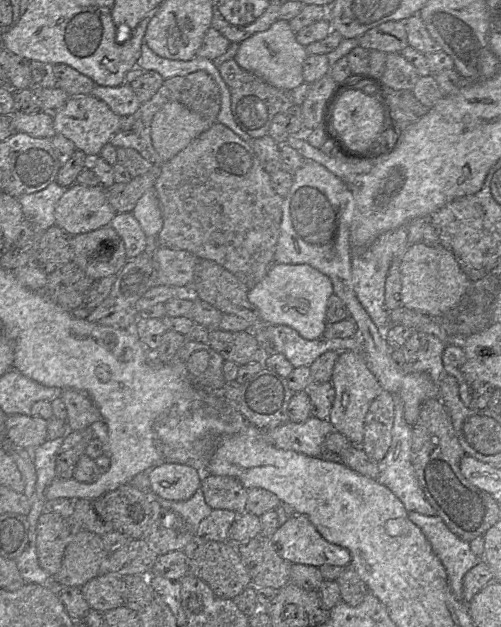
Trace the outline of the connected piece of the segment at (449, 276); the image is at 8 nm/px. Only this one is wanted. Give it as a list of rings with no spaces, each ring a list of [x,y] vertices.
[[[408,246],[401,261],[401,304],[407,309],[430,316],[441,316],[456,308],[472,283],[462,271],[454,255],[439,246]]]

